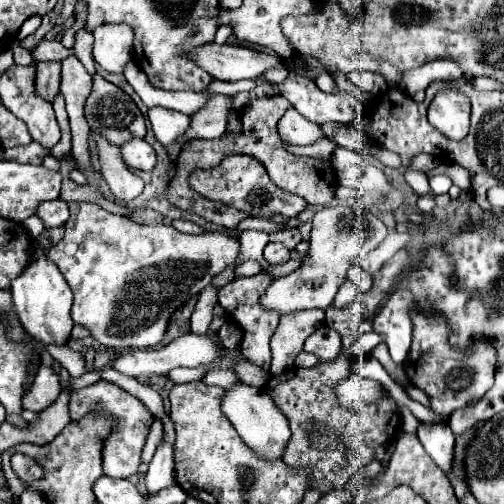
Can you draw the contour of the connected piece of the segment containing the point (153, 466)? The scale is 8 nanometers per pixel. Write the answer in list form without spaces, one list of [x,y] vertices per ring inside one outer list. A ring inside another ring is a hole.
[[[166,441],[158,445],[144,481],[148,495],[156,495],[156,491],[176,485],[176,475],[172,471],[172,447]]]

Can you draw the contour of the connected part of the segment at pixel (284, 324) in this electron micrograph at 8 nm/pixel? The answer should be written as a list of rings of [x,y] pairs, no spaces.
[[[298,311],[284,315],[272,337],[272,375],[278,375],[294,365],[294,359],[302,351],[302,345],[308,335],[312,335],[324,323],[324,311]]]

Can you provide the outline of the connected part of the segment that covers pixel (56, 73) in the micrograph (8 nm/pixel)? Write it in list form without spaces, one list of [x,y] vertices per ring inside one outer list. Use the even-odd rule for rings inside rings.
[[[46,61],[38,63],[38,73],[36,73],[36,91],[40,97],[52,101],[56,93],[60,91],[60,61]]]

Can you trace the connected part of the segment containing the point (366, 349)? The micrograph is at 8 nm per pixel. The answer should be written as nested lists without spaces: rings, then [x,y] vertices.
[[[374,331],[362,334],[352,347],[350,347],[350,355],[365,355],[371,352],[378,344],[382,342],[382,338]]]

